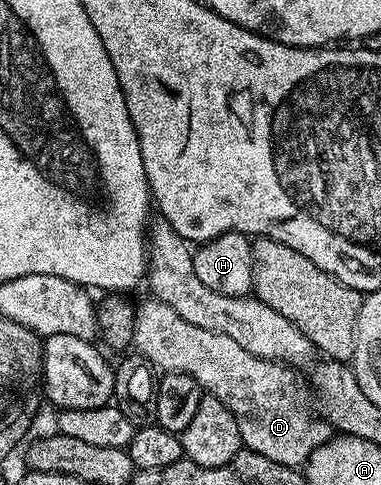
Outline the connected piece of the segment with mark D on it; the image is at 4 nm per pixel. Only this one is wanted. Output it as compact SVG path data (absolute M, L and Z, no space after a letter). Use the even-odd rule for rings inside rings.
M147 297L136 306L133 347L152 368L168 375L185 373L206 394L217 397L233 413L237 429L241 429L243 447L269 457L269 461L302 468L319 446L333 438L331 424L316 414L308 396L303 396L290 366L274 359L258 359L241 349L233 337L189 325L181 313L169 309L160 299Z

